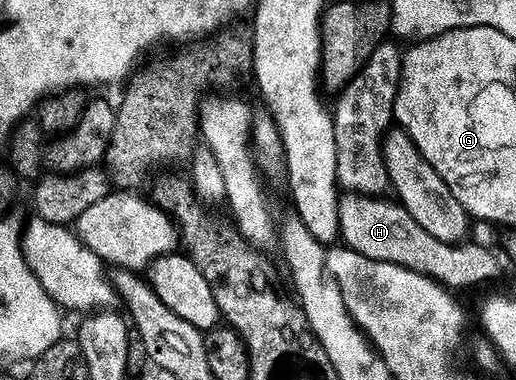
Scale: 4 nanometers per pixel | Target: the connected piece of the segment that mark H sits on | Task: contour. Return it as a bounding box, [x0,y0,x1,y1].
[339,192,499,292]

